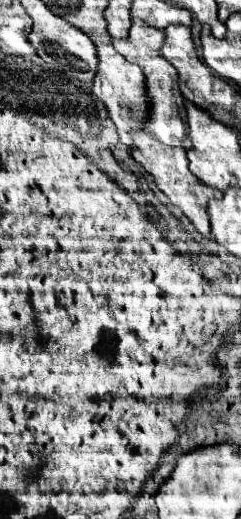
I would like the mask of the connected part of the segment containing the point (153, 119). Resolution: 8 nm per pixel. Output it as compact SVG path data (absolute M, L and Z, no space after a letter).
M133 22L131 28L129 28L129 38L113 40L115 50L121 56L125 56L129 62L135 62L145 74L145 82L147 82L145 84L145 94L147 94L147 102L149 102L149 112L147 112L147 118L143 118L143 122L141 122L143 130L149 132L151 136L155 136L163 144L187 148L191 142L187 138L187 122L185 122L187 116L185 116L185 110L183 110L183 96L179 92L175 68L159 56L159 46L161 44L163 44L163 32L157 30L157 28L147 26L145 22Z

